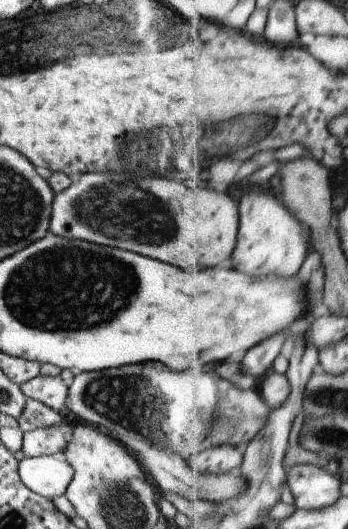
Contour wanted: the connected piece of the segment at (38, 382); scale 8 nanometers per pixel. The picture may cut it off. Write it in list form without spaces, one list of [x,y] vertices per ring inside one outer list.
[[[38,374],[19,385],[19,388],[27,399],[35,399],[56,411],[62,409],[64,399],[67,397],[67,387],[60,376]]]

